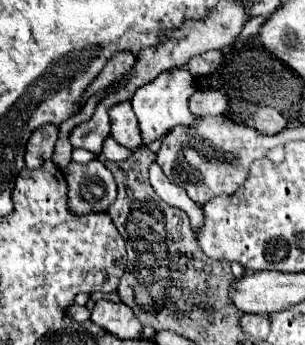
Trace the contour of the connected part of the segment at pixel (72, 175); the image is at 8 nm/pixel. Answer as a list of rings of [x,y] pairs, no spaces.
[[[90,160],[88,164],[70,162],[64,170],[66,182],[68,182],[68,210],[76,216],[82,214],[94,214],[94,212],[106,212],[110,204],[116,200],[116,182],[112,172],[104,166],[102,160]]]

